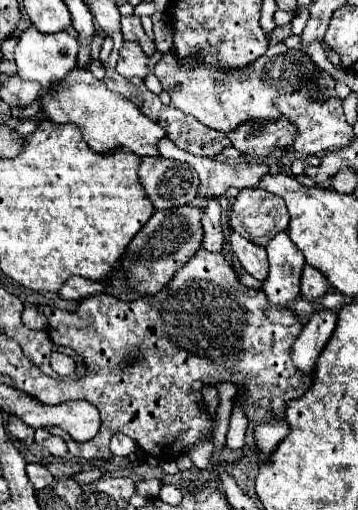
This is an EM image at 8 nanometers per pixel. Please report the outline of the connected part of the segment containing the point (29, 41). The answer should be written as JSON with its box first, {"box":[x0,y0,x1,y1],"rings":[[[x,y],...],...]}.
{"box":[16,29,78,89],"rings":[[[26,29],[24,33],[18,35],[18,45],[16,45],[16,63],[18,63],[18,75],[26,81],[38,81],[44,89],[48,89],[54,81],[60,81],[66,77],[68,71],[76,67],[76,53],[78,53],[78,41],[60,31],[54,35],[44,35],[38,29]]]}

